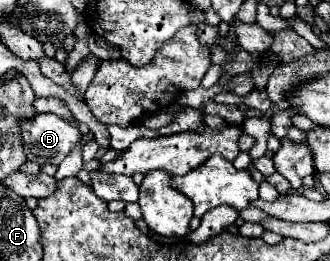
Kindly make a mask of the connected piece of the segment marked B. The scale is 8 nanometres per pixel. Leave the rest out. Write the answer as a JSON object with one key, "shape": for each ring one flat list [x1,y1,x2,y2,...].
{"shape":[[37,114,33,120,23,122,23,148,27,158,37,164,51,162,59,166,81,140,83,134,55,114]]}

